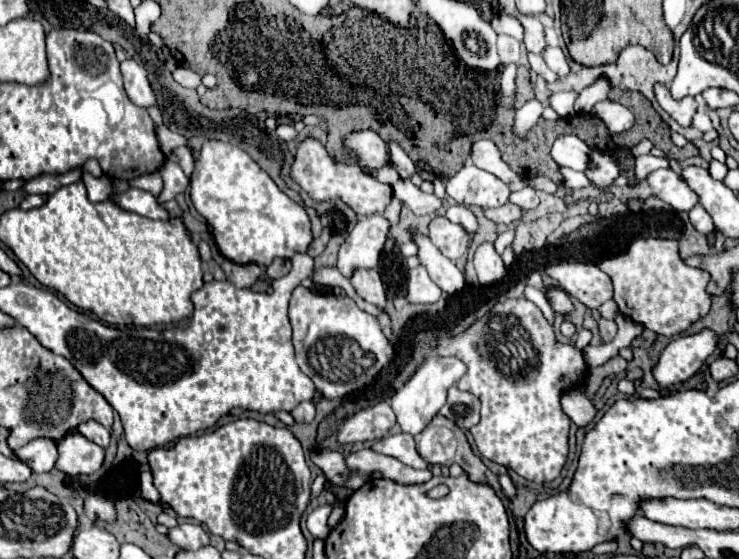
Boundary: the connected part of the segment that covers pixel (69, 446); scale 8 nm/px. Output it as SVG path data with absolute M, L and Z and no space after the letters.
M79 432L67 434L61 442L57 442L57 462L55 466L67 476L93 474L101 468L105 450L89 440L85 440Z

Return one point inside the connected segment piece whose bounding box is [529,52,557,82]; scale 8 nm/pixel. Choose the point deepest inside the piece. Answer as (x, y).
(537, 63)

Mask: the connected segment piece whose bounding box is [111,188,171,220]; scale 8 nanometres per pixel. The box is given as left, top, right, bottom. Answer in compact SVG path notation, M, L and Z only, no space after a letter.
M129 188L123 194L113 194L111 196L113 202L117 202L123 210L131 210L135 214L153 218L153 220L171 220L169 212L165 208L161 208L161 204L157 202L157 198L151 192L139 190L139 188Z

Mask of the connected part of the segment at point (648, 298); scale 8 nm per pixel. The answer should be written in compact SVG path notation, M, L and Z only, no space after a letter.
M637 238L631 242L625 254L601 260L597 266L607 270L613 280L613 300L617 302L619 312L653 330L655 334L669 338L677 336L709 312L711 296L707 294L707 284L711 276L705 270L687 266L679 258L675 240Z

